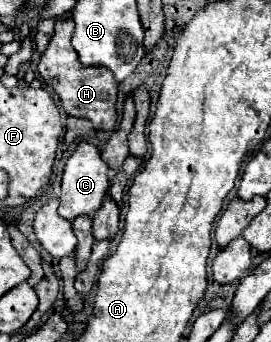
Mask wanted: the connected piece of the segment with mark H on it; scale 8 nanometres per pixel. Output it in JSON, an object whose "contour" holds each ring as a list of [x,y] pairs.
{"contour":[[[59,20],[55,22],[55,34],[47,46],[47,50],[41,54],[39,60],[39,78],[59,96],[61,108],[69,116],[77,118],[87,118],[93,122],[95,130],[113,130],[117,122],[117,86],[119,82],[115,80],[113,72],[103,66],[83,66],[79,62],[79,54],[71,46],[71,34],[75,26],[73,20]]]}

